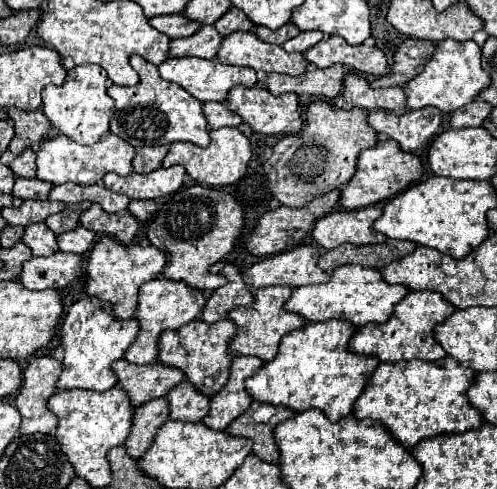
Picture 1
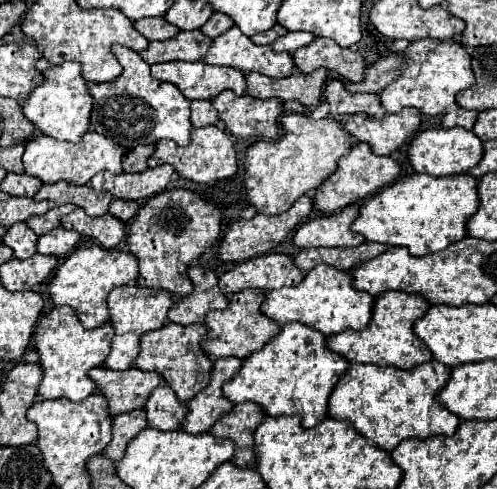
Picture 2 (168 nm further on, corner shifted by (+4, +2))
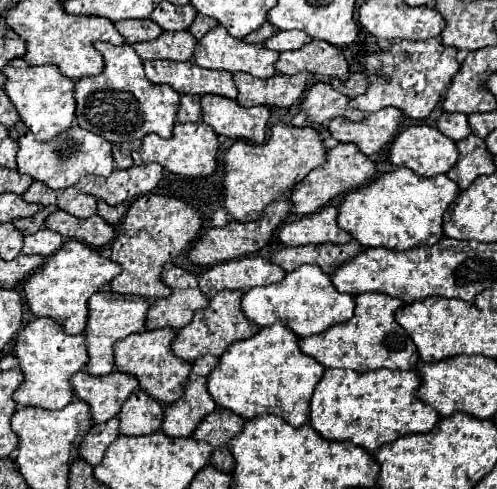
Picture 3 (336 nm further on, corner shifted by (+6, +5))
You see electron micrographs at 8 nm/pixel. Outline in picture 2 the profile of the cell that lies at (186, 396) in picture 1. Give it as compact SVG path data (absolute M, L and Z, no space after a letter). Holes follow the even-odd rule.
M160 385L150 393L144 411L150 427L158 431L176 431L188 409L184 403L176 401L174 391L170 391L168 385Z

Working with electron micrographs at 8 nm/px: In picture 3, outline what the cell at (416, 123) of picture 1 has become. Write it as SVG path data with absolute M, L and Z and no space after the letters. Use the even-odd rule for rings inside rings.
M382 108L362 122L352 122L348 118L334 118L328 124L330 134L340 142L354 142L364 154L378 154L386 144L390 144L402 122L402 110Z

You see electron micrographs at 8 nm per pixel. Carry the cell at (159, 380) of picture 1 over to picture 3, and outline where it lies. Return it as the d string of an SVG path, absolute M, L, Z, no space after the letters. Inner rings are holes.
M76 372L70 382L74 386L76 396L90 404L94 422L108 422L120 412L120 406L128 400L128 396L140 388L132 374L120 372L112 372L108 376Z

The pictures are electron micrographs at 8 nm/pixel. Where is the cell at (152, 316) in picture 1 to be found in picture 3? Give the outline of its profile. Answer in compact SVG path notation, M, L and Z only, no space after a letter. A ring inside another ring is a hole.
M100 290L96 292L90 302L88 302L88 326L86 326L86 346L88 346L88 354L90 354L90 362L86 366L86 370L94 376L104 376L114 372L116 364L112 362L112 346L134 334L134 332L142 332L146 330L146 314L148 314L150 302L146 298L140 296L128 296L128 294L116 294L114 290Z

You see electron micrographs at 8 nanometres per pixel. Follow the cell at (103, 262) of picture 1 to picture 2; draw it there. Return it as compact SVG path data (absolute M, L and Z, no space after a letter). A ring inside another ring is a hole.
M86 243L76 247L54 271L54 277L48 281L48 295L52 299L52 303L56 307L60 305L68 305L74 309L78 321L84 325L84 329L96 329L100 325L106 323L106 293L110 293L110 289L120 287L120 285L128 285L134 283L138 277L138 259L132 253L126 251L116 251L116 249L102 249L96 243Z

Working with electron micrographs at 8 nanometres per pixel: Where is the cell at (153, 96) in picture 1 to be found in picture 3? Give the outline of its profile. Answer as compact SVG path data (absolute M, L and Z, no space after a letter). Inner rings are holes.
M96 42L94 48L102 52L106 66L100 76L76 82L76 124L100 134L110 144L144 138L150 132L162 138L172 138L176 110L180 108L180 94L176 94L170 86L156 86L154 82L148 82L142 60L130 44L114 46L108 42Z

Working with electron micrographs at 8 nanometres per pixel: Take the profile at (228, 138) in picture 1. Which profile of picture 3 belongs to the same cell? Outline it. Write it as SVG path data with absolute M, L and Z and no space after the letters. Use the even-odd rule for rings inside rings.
M196 122L196 124L176 124L174 126L174 136L170 140L160 138L158 134L148 134L142 138L142 148L132 152L134 164L150 164L150 162L158 162L162 164L166 170L170 170L172 174L180 174L180 176L188 176L188 178L198 178L198 176L210 176L216 172L218 160L218 136L216 132L204 124L204 122Z

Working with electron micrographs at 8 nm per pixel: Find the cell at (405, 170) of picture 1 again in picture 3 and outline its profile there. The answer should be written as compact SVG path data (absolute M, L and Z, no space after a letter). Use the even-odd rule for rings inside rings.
M338 144L336 148L328 150L328 158L322 166L314 168L300 184L296 184L290 192L292 200L292 212L306 216L322 210L326 204L330 204L336 196L342 196L362 184L368 184L376 176L376 162L372 162L366 154L360 154L360 148L356 144Z

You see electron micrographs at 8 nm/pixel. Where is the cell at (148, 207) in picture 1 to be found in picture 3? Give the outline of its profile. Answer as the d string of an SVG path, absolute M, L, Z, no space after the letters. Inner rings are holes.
M98 200L98 216L108 224L118 224L124 218L124 206L108 206L104 200Z

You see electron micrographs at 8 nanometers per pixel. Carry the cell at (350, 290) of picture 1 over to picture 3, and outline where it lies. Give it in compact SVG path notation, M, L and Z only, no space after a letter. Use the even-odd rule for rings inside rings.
M304 264L300 266L300 270L294 270L294 272L288 272L286 278L278 284L268 284L268 286L260 286L260 288L252 288L244 294L242 298L242 312L252 320L256 322L258 326L272 326L276 320L282 320L294 334L298 334L300 338L304 336L312 336L312 334L320 334L324 330L328 330L330 326L334 324L340 324L344 320L350 320L352 314L354 314L354 308L356 308L356 302L354 302L354 296L352 294L340 294L334 286L332 286L332 280L330 276L326 276L320 266L312 266L312 264Z

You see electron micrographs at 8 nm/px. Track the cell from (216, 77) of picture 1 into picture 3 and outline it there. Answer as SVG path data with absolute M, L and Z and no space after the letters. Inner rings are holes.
M148 60L144 70L150 82L170 84L180 94L218 94L236 98L238 90L228 70L208 70L194 62L170 62L170 60Z

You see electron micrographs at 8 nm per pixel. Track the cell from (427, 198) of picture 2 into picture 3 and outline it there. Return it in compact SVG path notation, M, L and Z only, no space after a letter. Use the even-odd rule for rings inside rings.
M396 168L348 192L338 208L338 222L340 228L350 232L362 246L382 246L390 250L432 246L444 236L444 214L458 196L460 188L446 174L428 178L408 168Z

